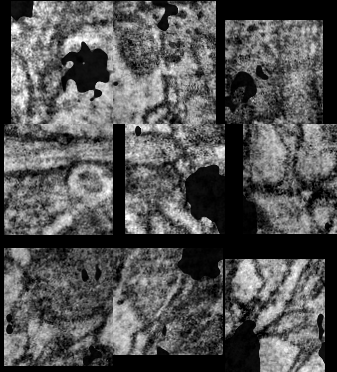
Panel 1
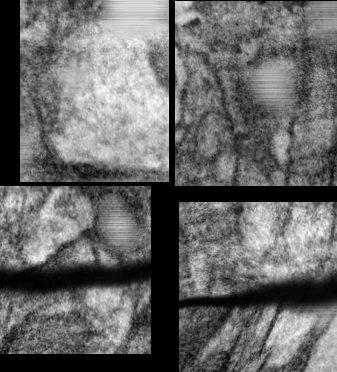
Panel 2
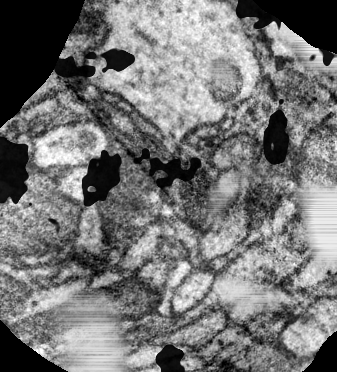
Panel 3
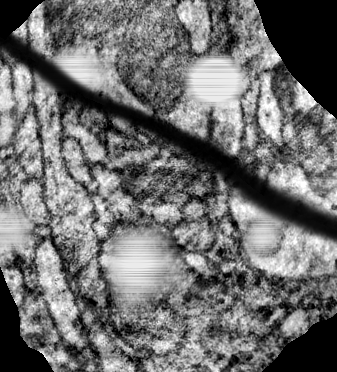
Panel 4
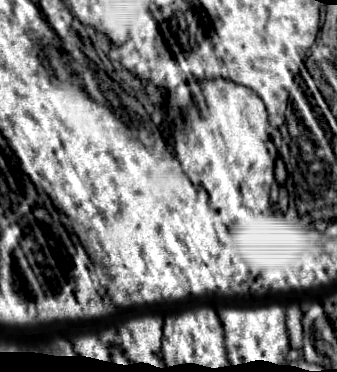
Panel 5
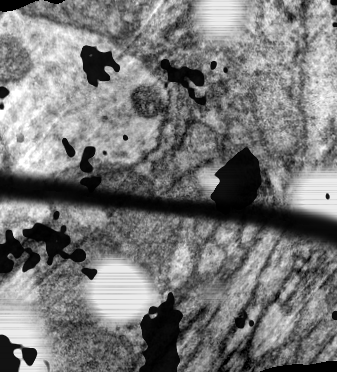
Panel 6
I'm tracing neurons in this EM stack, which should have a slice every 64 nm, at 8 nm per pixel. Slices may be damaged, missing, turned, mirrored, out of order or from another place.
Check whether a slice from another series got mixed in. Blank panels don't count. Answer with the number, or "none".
5

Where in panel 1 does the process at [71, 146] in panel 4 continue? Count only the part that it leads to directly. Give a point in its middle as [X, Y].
[245, 284]

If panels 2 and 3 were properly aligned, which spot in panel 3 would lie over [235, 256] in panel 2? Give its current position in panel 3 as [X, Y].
[193, 244]

